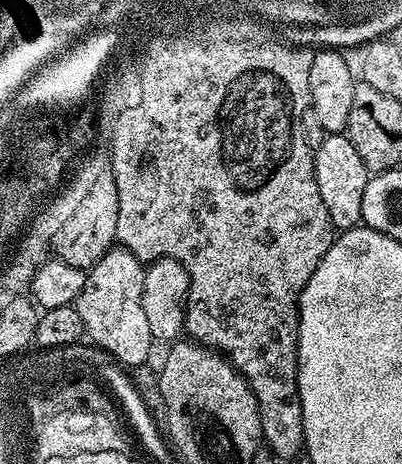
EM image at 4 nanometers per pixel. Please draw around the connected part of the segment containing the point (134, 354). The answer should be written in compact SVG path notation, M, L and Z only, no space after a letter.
M114 246L107 254L99 258L97 264L88 269L83 290L77 295L75 307L85 327L84 335L100 351L107 352L118 365L126 369L137 368L149 356L155 347L151 330L147 327L147 318L143 315L143 278L145 268L142 261L135 258L126 248Z

